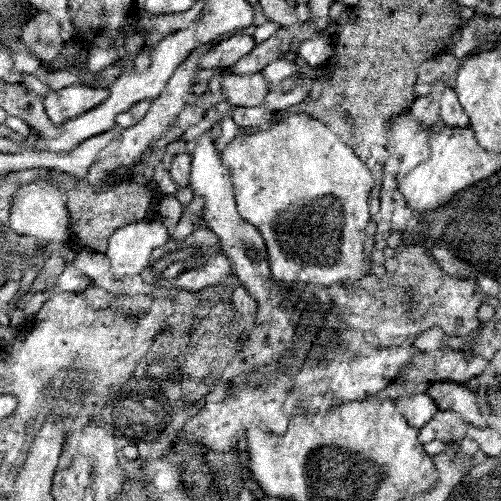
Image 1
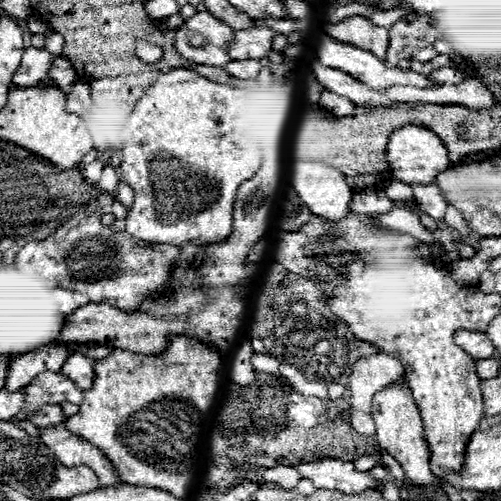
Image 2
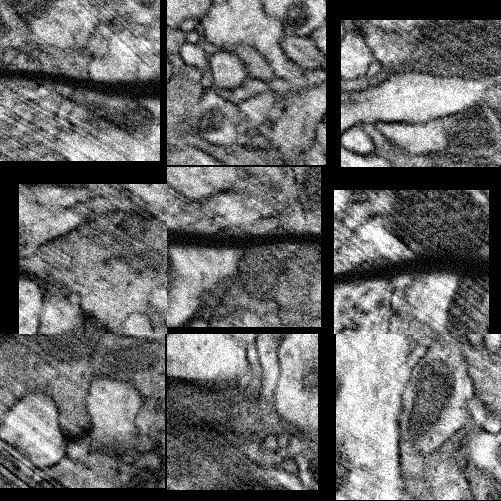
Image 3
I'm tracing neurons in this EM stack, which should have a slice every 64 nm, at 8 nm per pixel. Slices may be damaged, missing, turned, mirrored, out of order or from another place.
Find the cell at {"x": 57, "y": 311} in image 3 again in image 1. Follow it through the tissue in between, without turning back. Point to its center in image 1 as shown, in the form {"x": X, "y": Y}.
{"x": 450, "y": 113}

